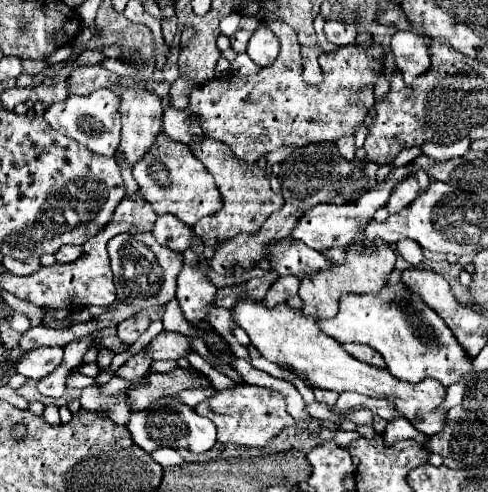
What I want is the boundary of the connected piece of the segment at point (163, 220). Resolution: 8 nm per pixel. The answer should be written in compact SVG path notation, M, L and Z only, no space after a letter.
M157 215L157 221L153 225L153 237L173 249L173 251L185 251L189 249L189 243L191 243L191 233L193 229L183 225L183 221L179 221L177 217L171 217L171 215Z

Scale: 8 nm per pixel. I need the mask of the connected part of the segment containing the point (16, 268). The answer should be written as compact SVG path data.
M5 257L3 259L3 267L9 273L15 273L15 275L31 275L31 273L41 269L41 261L39 261L39 257L31 257L27 261L15 261L11 257Z

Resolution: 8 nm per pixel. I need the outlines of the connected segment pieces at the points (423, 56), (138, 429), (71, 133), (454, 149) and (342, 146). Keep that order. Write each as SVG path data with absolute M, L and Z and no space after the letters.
M411 29L397 31L391 37L391 51L395 55L397 69L403 73L405 83L411 83L417 75L425 73L431 65L425 39L413 33Z
M161 397L155 403L151 403L145 411L131 413L127 429L133 441L147 453L155 453L161 447L185 447L195 453L203 453L215 445L215 425L209 419L197 415L193 407L187 407L173 397Z
M97 89L91 95L69 95L65 101L51 103L45 107L43 113L45 121L65 137L71 137L83 143L93 153L103 157L113 157L115 149L119 147L119 131L121 131L121 115L119 115L119 97L111 89Z
M465 137L465 139L459 139L457 143L451 143L449 153L451 153L451 157L461 157L461 155L465 155L469 151L469 147L471 147L471 139Z
M352 136L340 137L336 142L339 154L347 161L352 161L356 158L356 146Z

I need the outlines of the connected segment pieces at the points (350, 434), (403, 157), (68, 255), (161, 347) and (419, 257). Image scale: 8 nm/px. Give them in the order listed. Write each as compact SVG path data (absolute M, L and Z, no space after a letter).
M321 429L321 435L319 439L333 439L335 443L339 443L341 447L347 447L349 443L353 443L353 439L359 439L361 435L357 431L329 431L329 429Z
M411 147L411 149L405 149L403 153L399 153L399 157L391 163L391 169L395 169L395 167L401 167L401 165L407 165L407 163L411 163L413 159L417 159L421 155L421 149L419 147Z
M65 245L55 253L57 263L73 263L83 255L83 245Z
M163 331L145 347L145 351L155 361L159 361L159 359L181 359L181 357L187 357L187 353L191 353L193 349L191 349L191 339L187 335Z
M399 241L397 249L399 249L401 257L403 257L409 265L413 265L413 267L419 267L419 265L425 261L421 245L417 245L415 241Z

